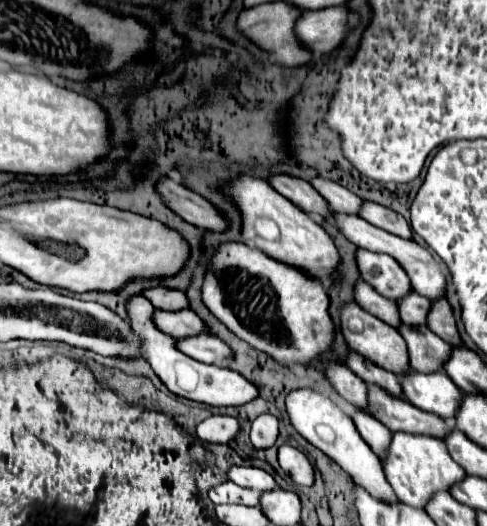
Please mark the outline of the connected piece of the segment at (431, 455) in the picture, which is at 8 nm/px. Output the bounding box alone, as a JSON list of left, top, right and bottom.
[383,433,467,509]

